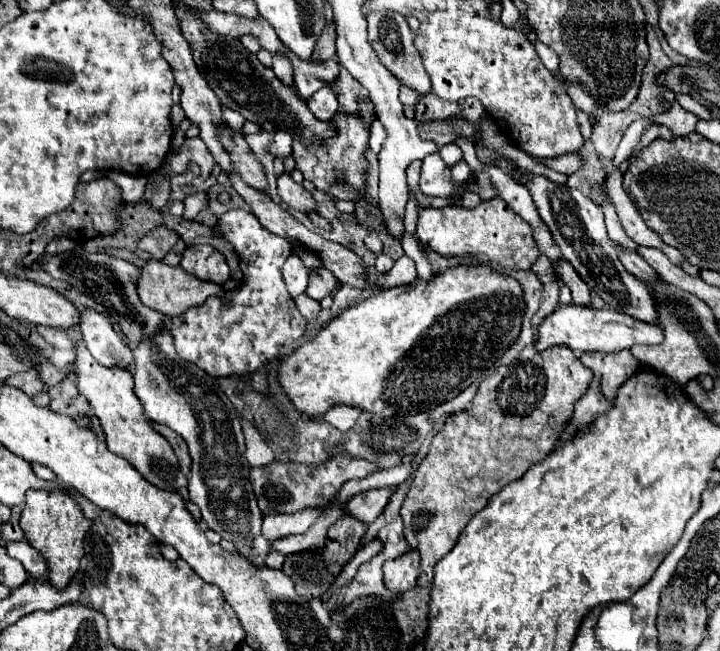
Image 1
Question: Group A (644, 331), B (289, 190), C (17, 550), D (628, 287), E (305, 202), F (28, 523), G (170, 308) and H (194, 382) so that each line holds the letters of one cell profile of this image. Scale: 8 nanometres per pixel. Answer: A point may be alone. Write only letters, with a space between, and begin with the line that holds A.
A
B E
C
D
F
G
H

